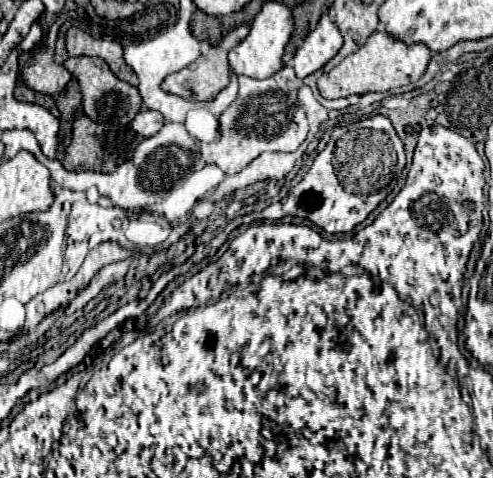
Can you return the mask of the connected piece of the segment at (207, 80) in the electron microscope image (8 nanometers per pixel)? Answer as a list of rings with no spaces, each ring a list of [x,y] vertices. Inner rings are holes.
[[[239,26],[239,28],[233,28],[227,36],[223,36],[223,40],[217,44],[217,48],[211,48],[209,52],[201,54],[193,64],[181,68],[179,72],[173,72],[169,74],[161,88],[169,94],[177,94],[185,100],[211,100],[215,98],[215,94],[219,90],[223,90],[227,84],[229,84],[229,64],[227,64],[227,52],[239,44],[239,40],[243,40],[243,36],[247,36],[247,28],[249,26]]]

